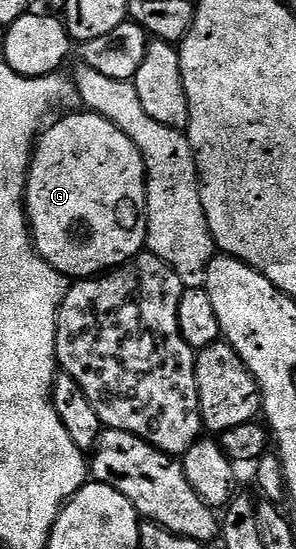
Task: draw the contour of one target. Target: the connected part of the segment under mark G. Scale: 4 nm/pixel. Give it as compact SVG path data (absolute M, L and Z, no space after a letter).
M77 110L56 120L36 141L25 183L25 210L33 245L37 253L64 276L99 276L126 264L145 248L145 163L135 142L131 142L119 126L107 122L107 118L99 114Z

